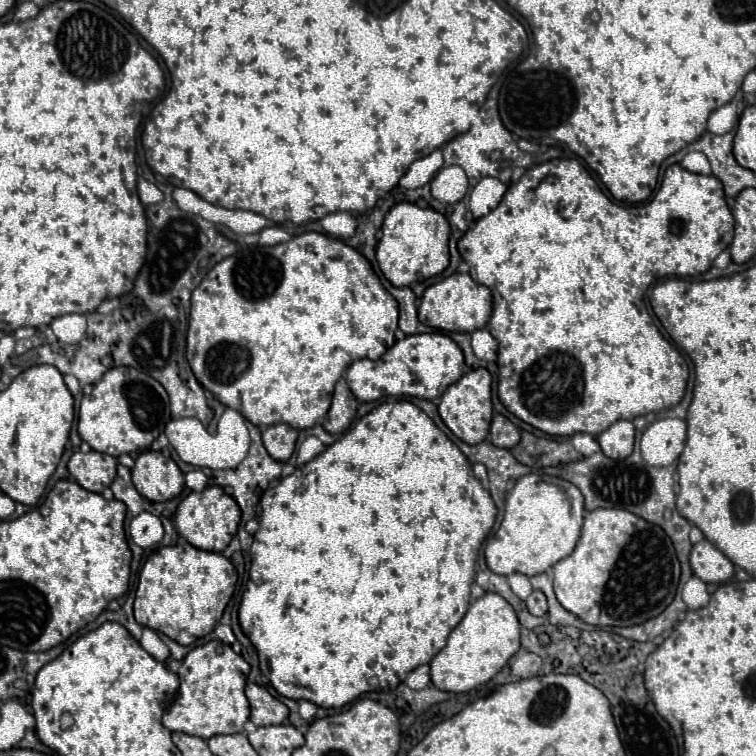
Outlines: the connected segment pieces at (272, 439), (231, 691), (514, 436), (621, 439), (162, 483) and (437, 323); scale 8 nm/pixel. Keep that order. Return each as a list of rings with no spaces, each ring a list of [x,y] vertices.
[[[286,423],[270,425],[262,431],[264,447],[276,461],[288,461],[292,457],[296,439],[298,439],[298,431]]]
[[[210,641],[192,649],[178,669],[180,687],[174,705],[163,715],[164,727],[202,739],[210,739],[220,733],[242,733],[242,727],[250,717],[248,699],[244,695],[248,673],[250,665],[244,657],[234,653],[232,647],[222,641]]]
[[[496,413],[494,419],[492,419],[492,425],[490,425],[490,441],[496,447],[510,449],[510,447],[514,447],[520,441],[520,433],[514,427],[514,423],[510,423],[504,415]]]
[[[616,421],[602,435],[598,435],[602,453],[610,459],[624,459],[634,447],[634,425],[632,421]]]
[[[150,449],[142,451],[136,458],[132,481],[136,491],[148,501],[174,499],[184,487],[184,475],[178,465],[160,451]]]
[[[454,273],[434,285],[430,285],[420,301],[418,307],[418,319],[424,325],[430,325],[434,329],[442,331],[464,331],[472,333],[476,329],[484,329],[488,319],[492,315],[492,295],[488,287],[476,283],[468,273]]]

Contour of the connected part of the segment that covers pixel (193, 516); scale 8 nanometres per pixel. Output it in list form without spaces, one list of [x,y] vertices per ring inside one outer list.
[[[208,485],[202,491],[192,491],[176,509],[176,531],[194,547],[204,551],[222,551],[236,535],[240,525],[240,507],[238,503],[224,493],[218,485]]]

